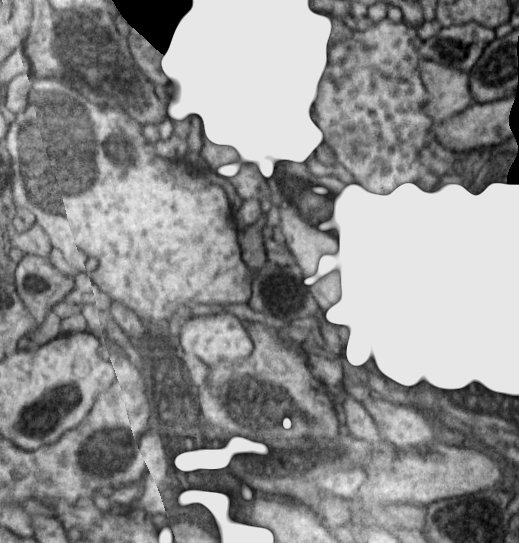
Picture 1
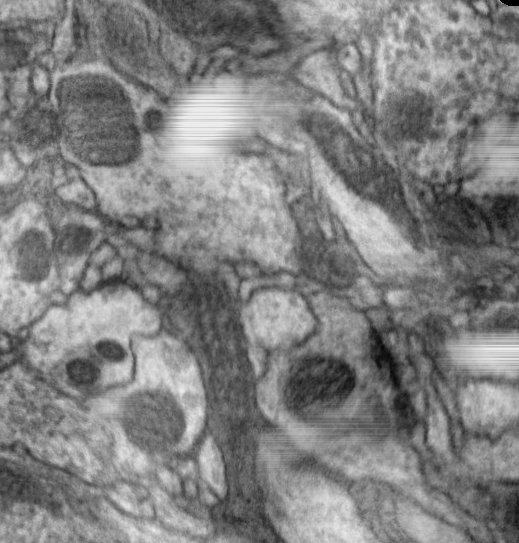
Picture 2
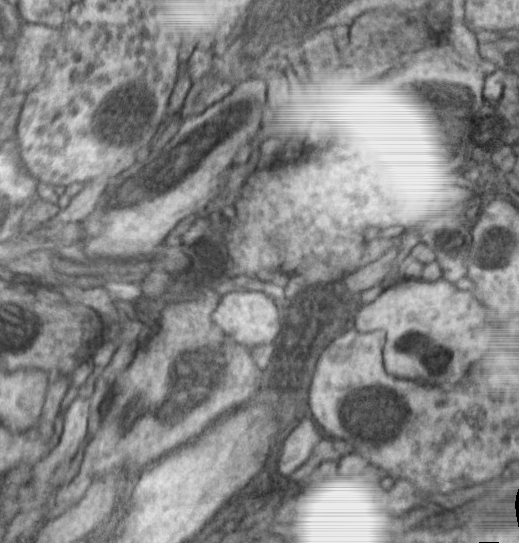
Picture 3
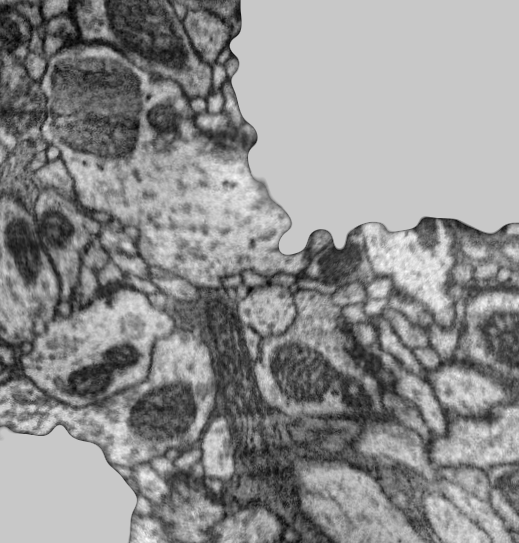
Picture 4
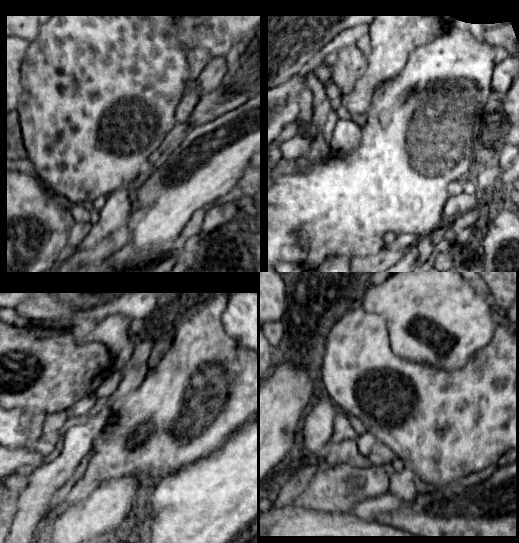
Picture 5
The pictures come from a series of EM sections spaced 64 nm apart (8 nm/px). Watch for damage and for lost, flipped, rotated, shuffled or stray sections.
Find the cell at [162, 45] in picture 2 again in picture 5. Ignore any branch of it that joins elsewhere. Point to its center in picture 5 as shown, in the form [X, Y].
[351, 64]

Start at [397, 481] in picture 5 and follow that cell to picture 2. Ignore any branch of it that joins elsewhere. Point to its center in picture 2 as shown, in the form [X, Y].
[125, 499]

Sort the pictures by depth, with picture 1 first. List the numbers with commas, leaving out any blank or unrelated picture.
1, 4, 2, 3, 5

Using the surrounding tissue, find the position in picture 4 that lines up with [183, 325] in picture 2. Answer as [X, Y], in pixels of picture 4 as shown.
[196, 322]

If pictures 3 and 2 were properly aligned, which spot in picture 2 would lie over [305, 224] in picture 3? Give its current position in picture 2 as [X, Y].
[215, 206]

